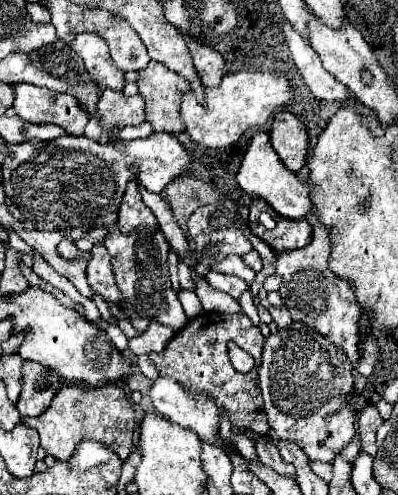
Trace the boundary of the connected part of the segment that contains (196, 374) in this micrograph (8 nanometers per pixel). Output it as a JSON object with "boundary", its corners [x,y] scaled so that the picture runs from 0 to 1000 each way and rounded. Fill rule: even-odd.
{"boundary":[[[513,632],[492,644],[477,644],[472,657],[417,697],[407,713],[377,713],[377,729],[392,737],[402,758],[437,762],[442,770],[462,774],[472,786],[518,790],[543,806],[553,826],[578,834],[578,851],[588,863],[608,871],[668,875],[673,851],[658,826],[658,790],[648,786],[648,739],[658,733],[658,705],[663,705],[663,677],[618,636],[563,636],[563,632]],[[573,689],[588,689],[603,705],[628,713],[641,739],[623,758],[598,754],[573,721]]]}

